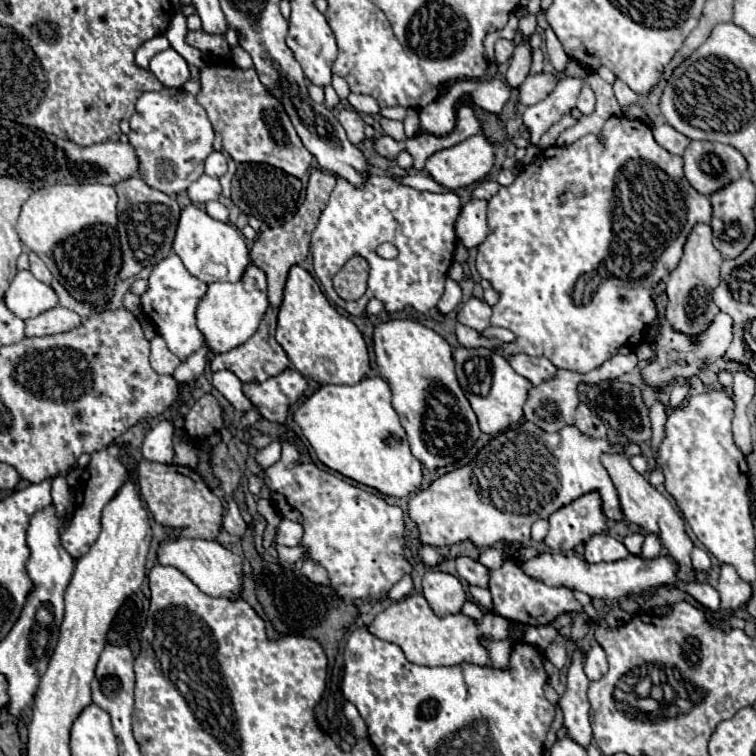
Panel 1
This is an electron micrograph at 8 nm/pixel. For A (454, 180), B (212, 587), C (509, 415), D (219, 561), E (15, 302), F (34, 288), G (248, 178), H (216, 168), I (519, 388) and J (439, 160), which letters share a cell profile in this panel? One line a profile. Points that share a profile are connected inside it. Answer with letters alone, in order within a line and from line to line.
A J
B D
C I
E F
G
H

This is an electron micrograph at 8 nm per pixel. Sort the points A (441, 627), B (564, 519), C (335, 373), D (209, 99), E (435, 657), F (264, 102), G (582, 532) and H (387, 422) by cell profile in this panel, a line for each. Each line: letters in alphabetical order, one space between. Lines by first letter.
A E
B G
C
D F
H

